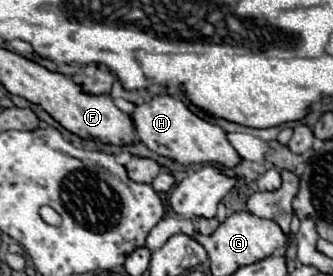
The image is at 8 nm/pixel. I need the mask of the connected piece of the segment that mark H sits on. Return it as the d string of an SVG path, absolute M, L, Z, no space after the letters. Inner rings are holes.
M155 96L149 104L141 104L133 114L137 140L141 140L151 152L171 158L179 164L221 164L225 168L235 168L241 162L241 156L227 140L227 134L205 118L197 118L189 108L171 96Z

